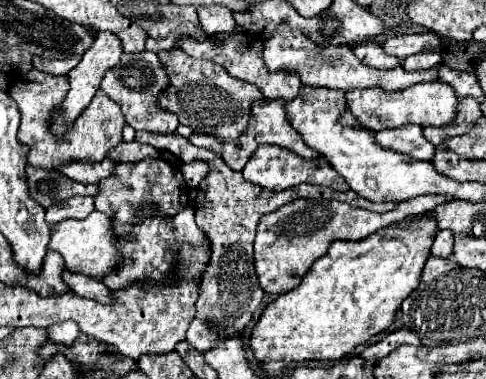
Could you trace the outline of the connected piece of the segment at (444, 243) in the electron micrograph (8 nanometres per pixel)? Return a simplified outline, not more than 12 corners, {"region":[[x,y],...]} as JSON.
{"region":[[440,230],[434,236],[432,256],[452,254],[452,232]]}

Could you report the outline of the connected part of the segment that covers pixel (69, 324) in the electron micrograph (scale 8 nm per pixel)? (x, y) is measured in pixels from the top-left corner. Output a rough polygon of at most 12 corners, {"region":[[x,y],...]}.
{"region":[[72,320],[48,328],[54,344],[70,348],[80,336]]}

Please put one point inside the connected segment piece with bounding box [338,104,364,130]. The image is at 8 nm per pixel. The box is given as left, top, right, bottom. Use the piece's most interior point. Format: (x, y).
(346, 118)

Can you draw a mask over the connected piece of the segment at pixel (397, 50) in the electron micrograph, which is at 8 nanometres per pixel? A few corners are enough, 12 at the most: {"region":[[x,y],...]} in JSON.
{"region":[[408,34],[390,36],[386,54],[406,60],[424,50],[434,50],[440,36]]}

